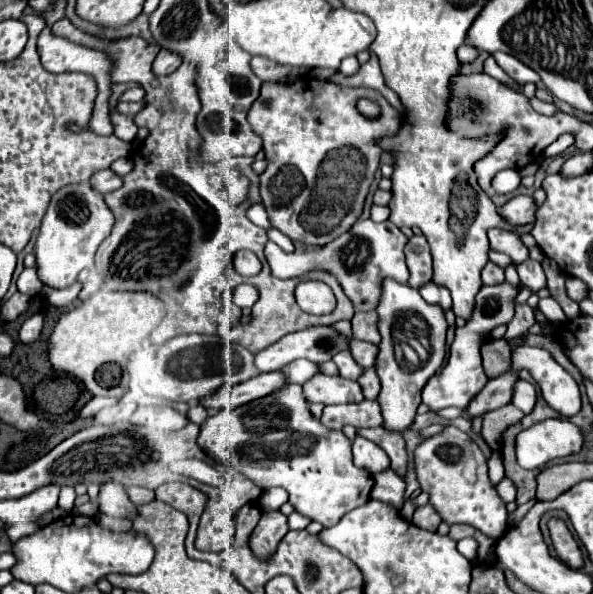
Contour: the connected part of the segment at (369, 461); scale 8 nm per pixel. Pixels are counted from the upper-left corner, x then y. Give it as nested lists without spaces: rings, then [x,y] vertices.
[[[359,434],[353,442],[353,462],[355,466],[363,466],[365,470],[369,470],[371,474],[389,468],[389,456],[385,454],[385,450]]]

